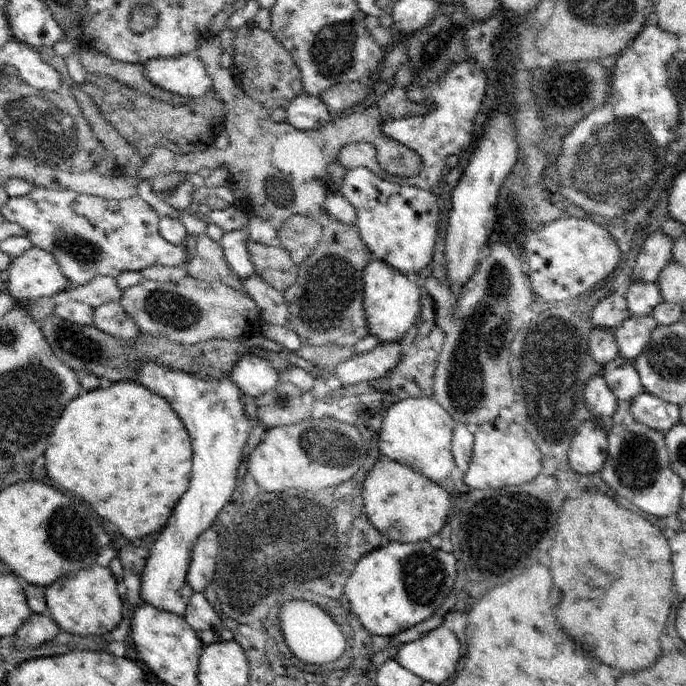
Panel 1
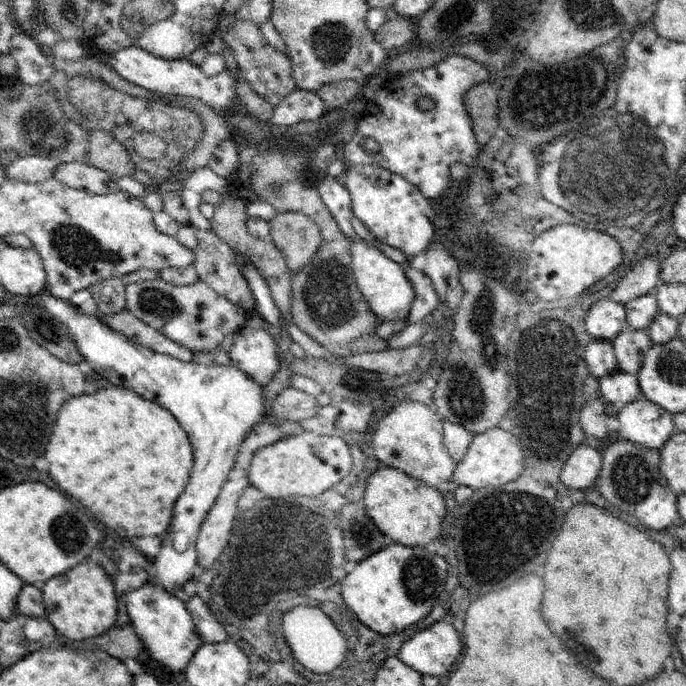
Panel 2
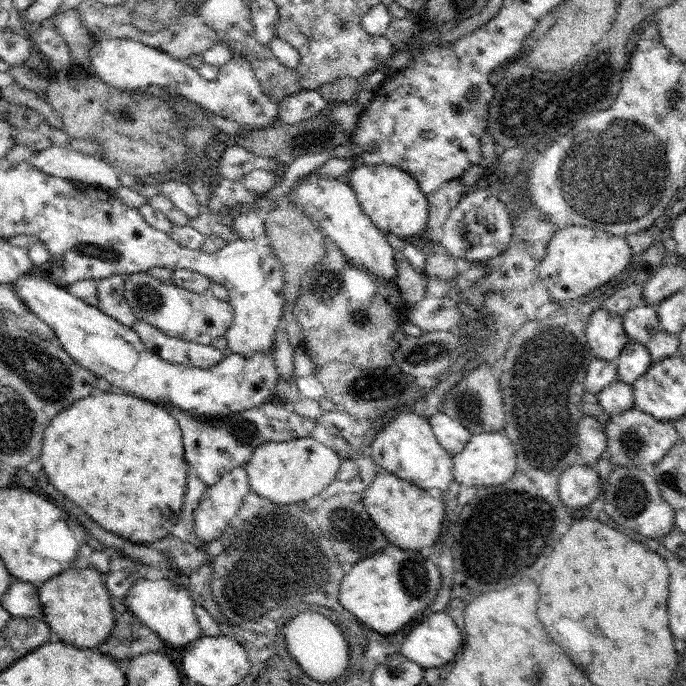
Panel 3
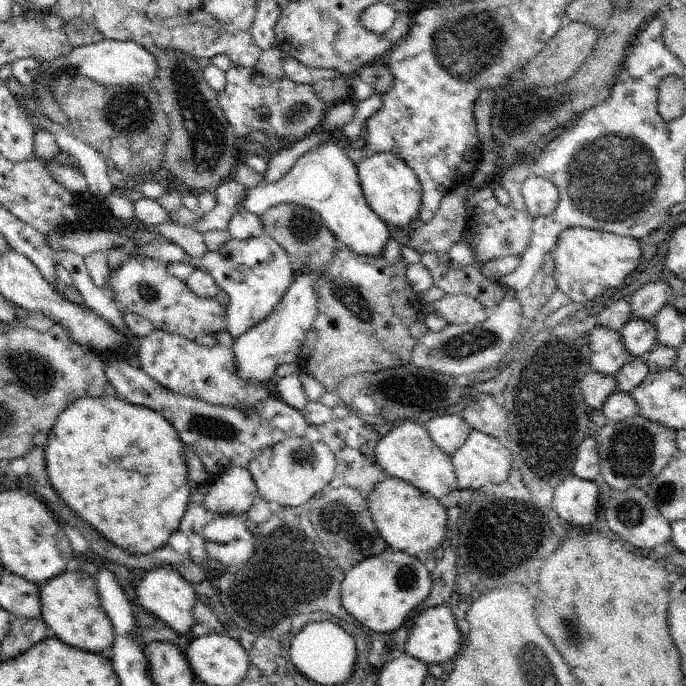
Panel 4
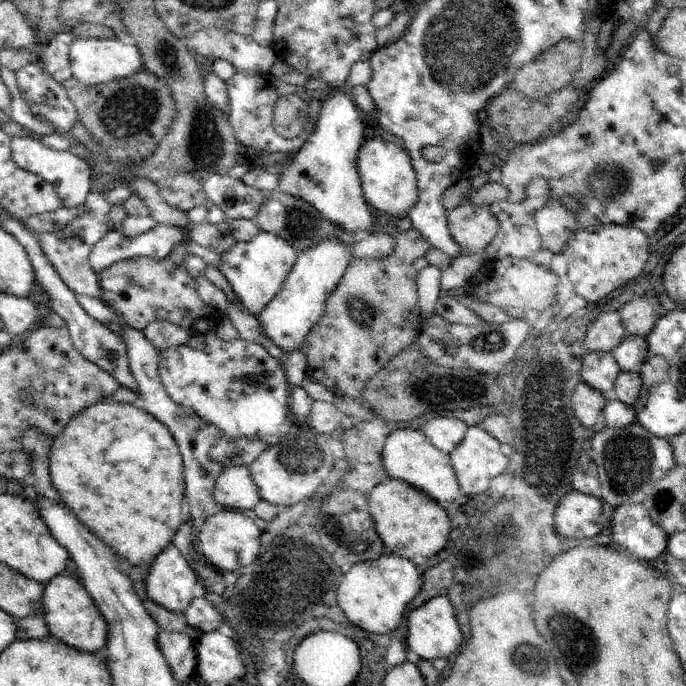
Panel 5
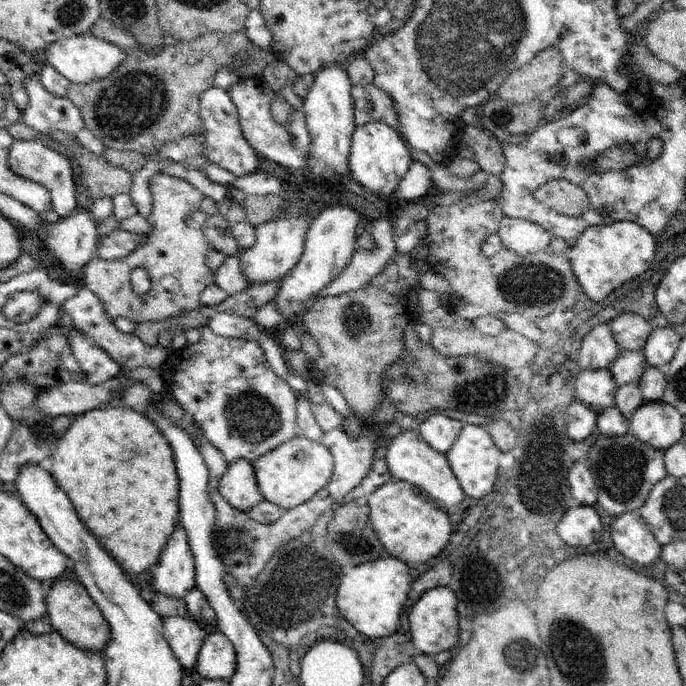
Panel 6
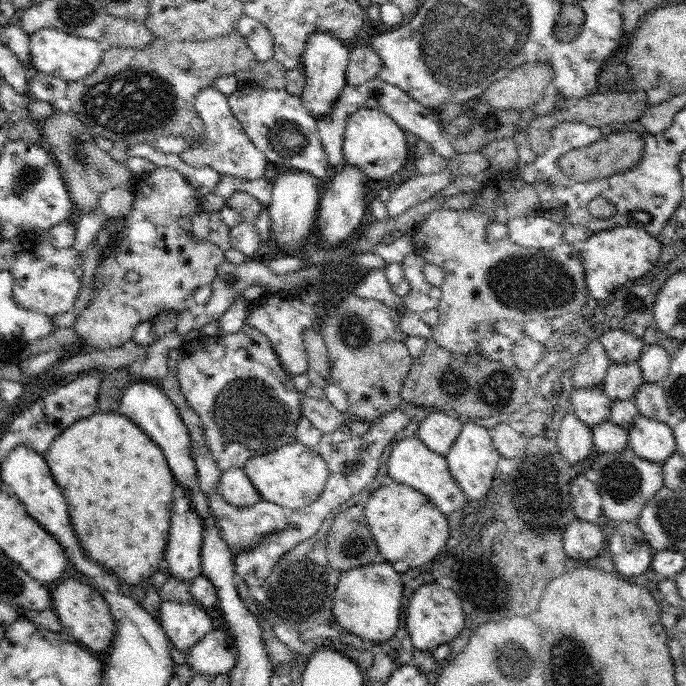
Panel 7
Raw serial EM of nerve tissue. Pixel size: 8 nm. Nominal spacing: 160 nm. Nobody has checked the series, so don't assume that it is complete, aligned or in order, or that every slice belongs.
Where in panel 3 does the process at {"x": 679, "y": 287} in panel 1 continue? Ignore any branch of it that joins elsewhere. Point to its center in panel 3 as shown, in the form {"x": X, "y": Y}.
{"x": 673, "y": 314}

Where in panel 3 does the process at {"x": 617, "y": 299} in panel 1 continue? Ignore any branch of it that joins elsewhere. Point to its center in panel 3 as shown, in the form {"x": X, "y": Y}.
{"x": 606, "y": 338}

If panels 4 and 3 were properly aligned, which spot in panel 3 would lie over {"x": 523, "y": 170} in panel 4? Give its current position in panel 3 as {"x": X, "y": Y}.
{"x": 523, "y": 170}

